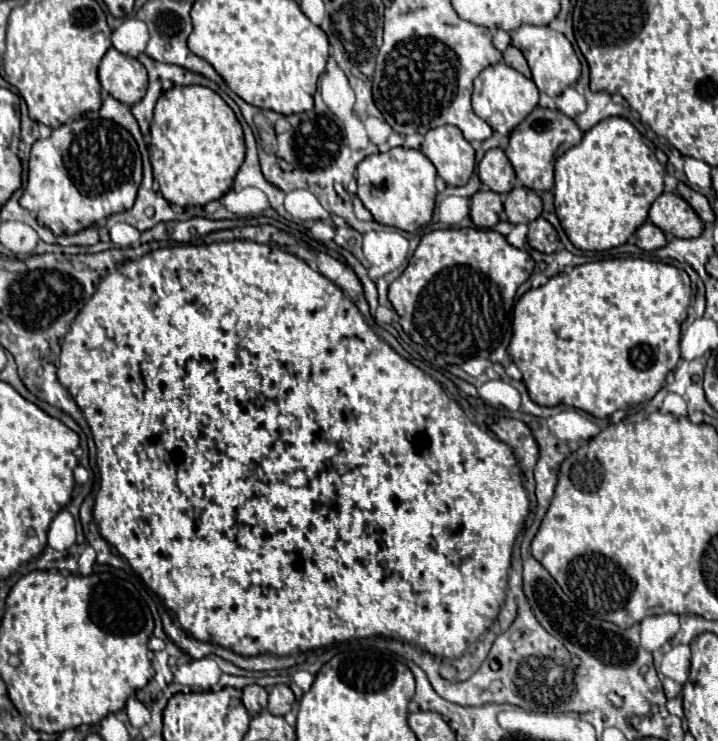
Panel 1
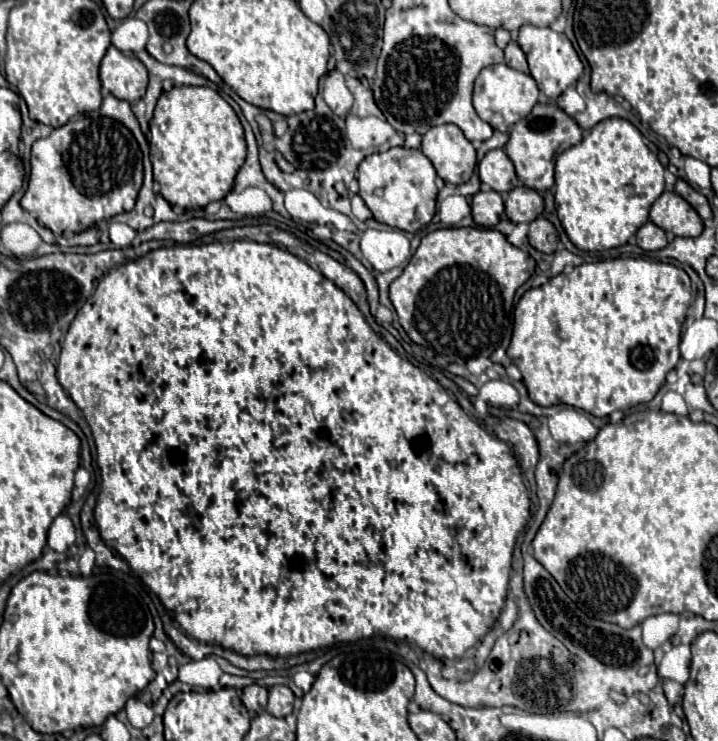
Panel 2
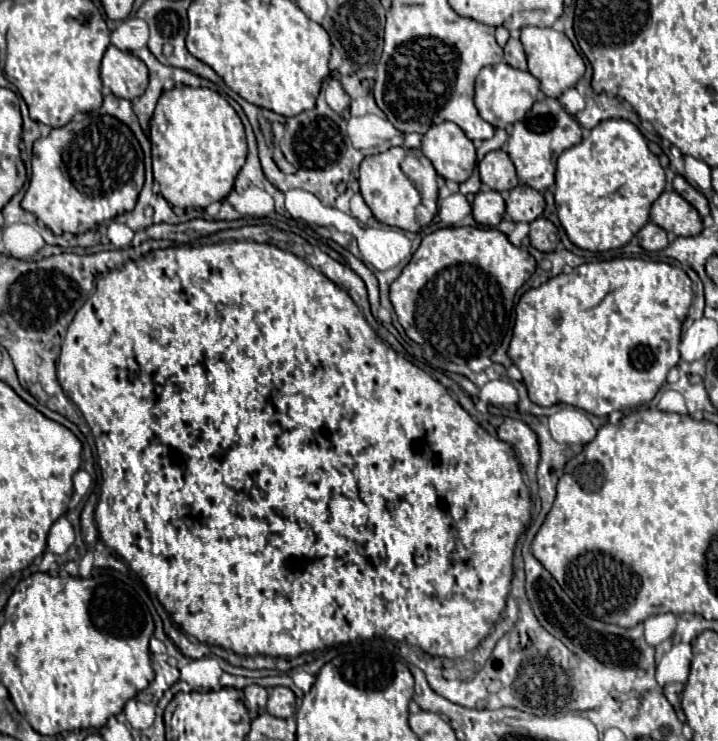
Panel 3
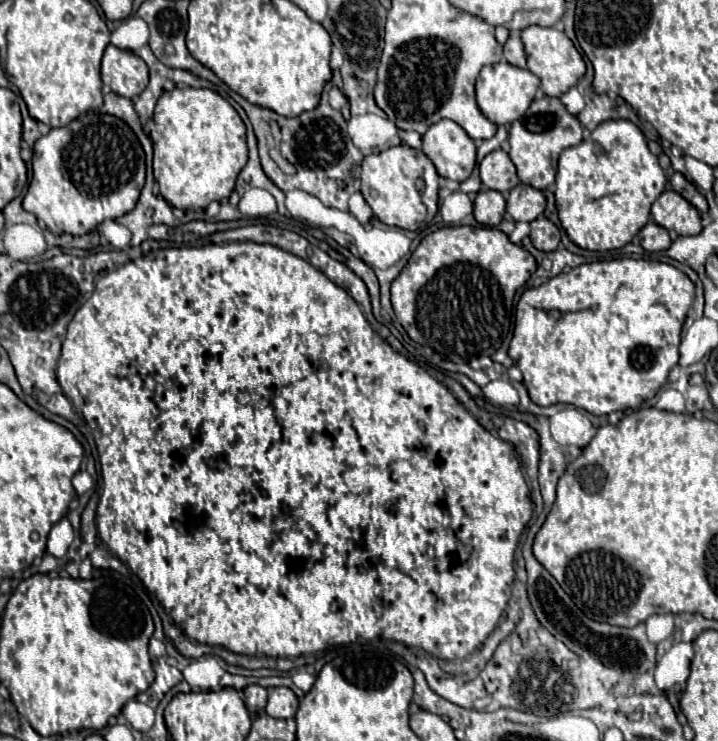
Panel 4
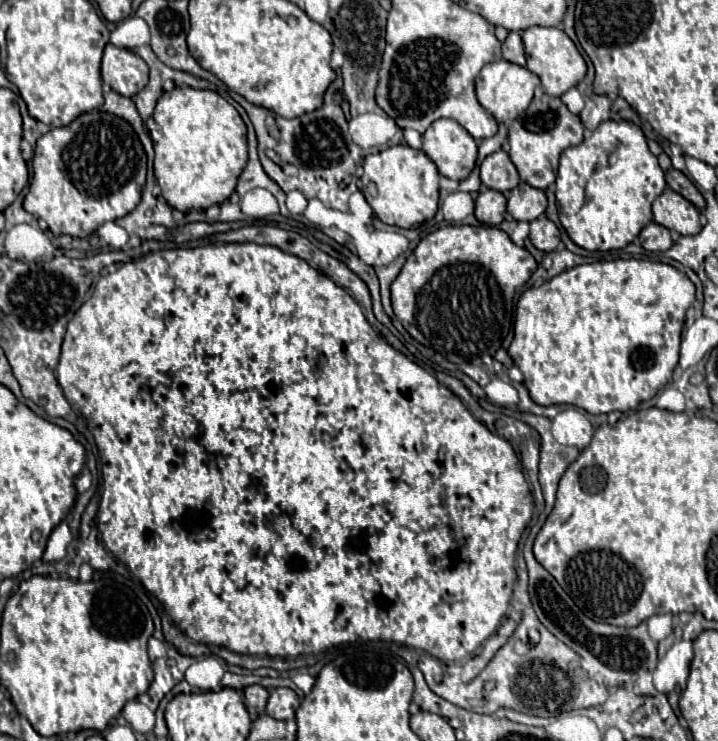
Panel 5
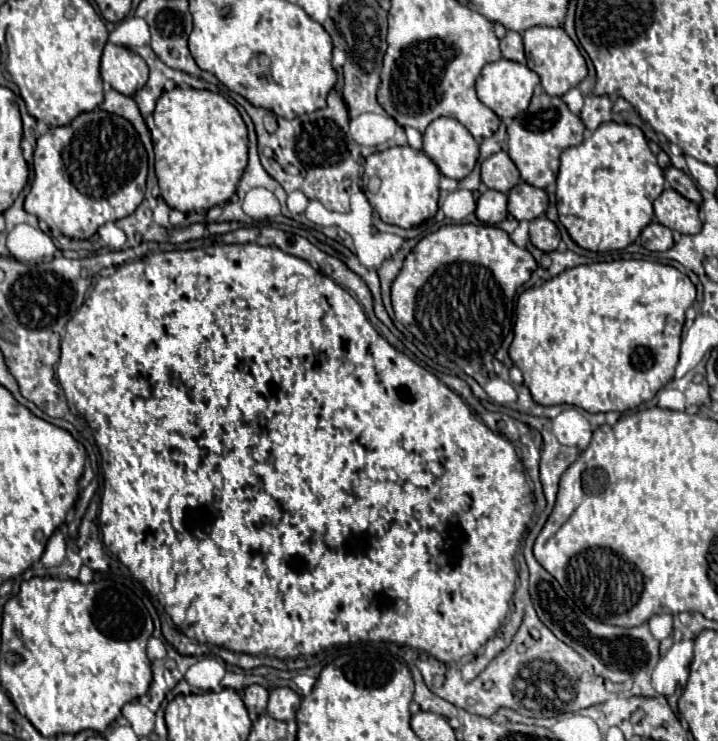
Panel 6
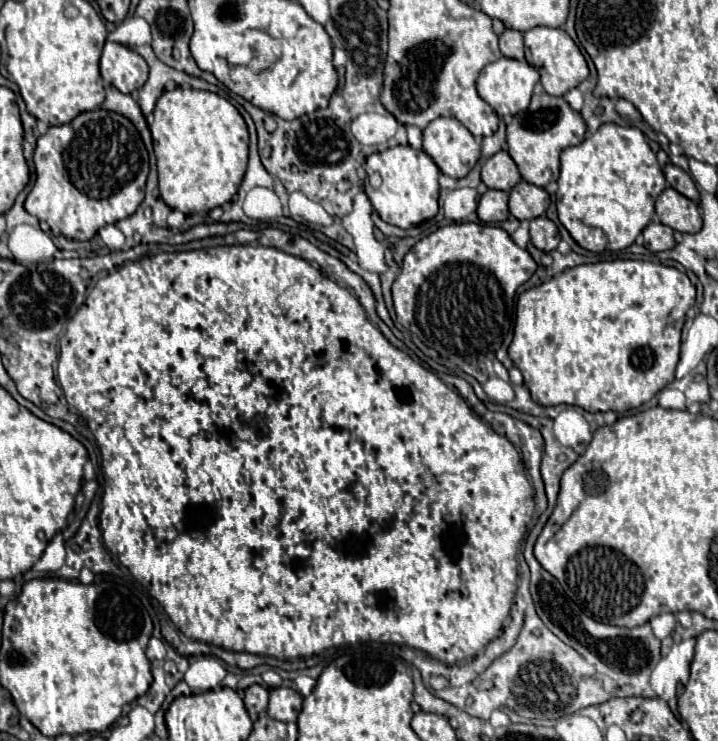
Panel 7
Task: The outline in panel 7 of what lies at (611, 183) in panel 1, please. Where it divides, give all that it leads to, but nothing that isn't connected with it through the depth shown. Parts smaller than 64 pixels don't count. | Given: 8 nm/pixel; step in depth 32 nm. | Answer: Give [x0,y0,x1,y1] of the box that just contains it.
[558,124,664,252]

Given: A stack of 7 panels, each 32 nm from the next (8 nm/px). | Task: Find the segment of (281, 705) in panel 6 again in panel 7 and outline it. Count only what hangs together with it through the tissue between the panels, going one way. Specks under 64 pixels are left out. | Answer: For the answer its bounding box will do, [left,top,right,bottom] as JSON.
[268,688,302,722]

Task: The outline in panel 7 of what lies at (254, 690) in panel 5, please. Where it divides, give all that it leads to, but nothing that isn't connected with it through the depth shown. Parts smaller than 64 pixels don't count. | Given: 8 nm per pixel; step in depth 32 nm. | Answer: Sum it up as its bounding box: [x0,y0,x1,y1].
[244,684,268,718]

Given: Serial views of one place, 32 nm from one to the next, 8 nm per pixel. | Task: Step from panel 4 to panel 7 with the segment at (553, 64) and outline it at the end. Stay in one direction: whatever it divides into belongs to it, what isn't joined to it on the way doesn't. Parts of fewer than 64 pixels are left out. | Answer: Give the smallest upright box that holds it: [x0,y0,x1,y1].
[524,26,588,96]

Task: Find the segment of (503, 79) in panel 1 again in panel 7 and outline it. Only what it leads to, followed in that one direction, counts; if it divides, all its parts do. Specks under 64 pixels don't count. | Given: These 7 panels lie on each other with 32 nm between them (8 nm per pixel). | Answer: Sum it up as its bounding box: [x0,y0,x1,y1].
[476,58,538,118]

